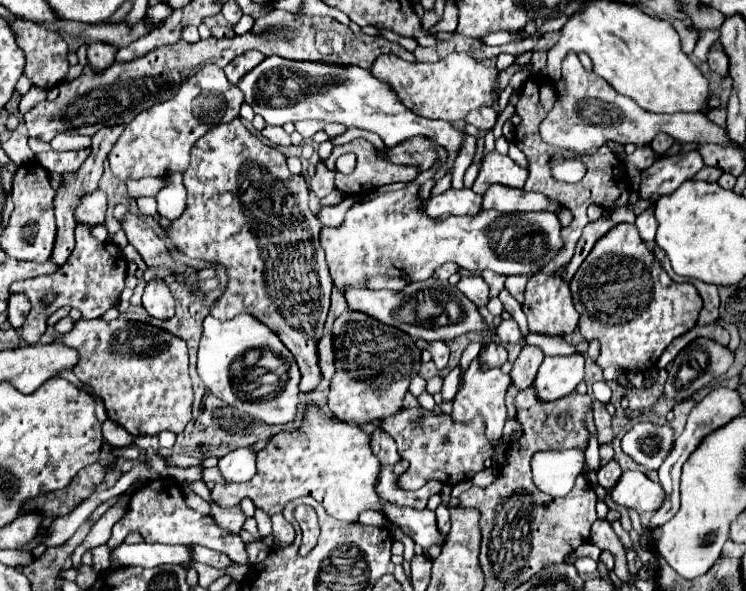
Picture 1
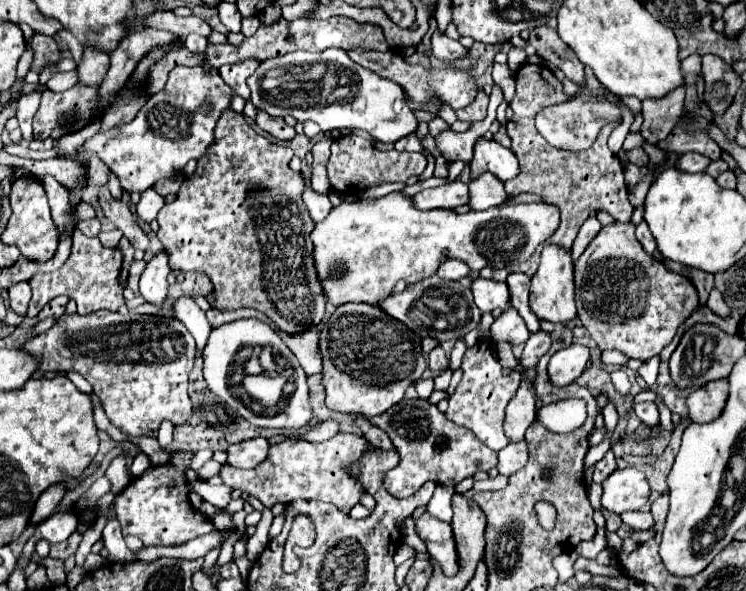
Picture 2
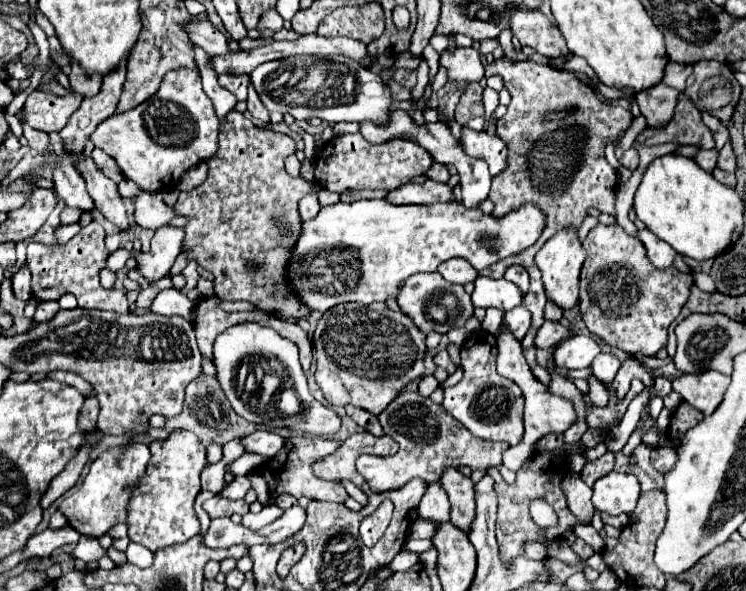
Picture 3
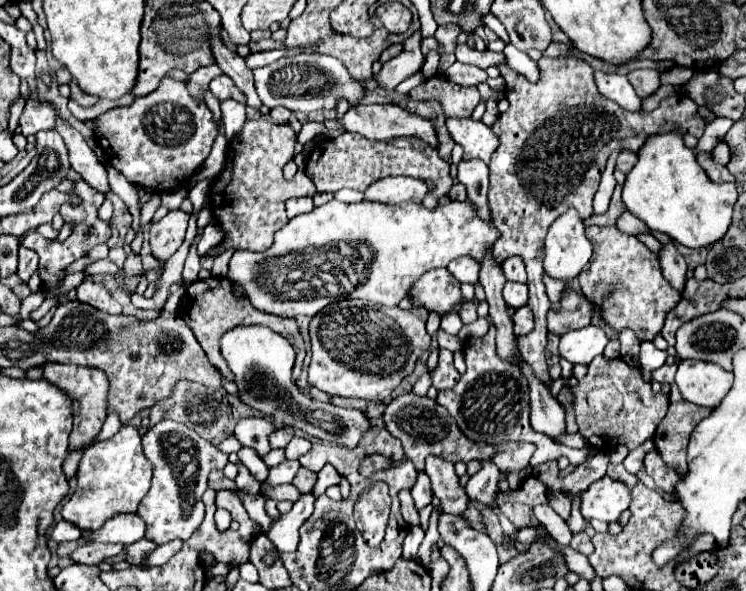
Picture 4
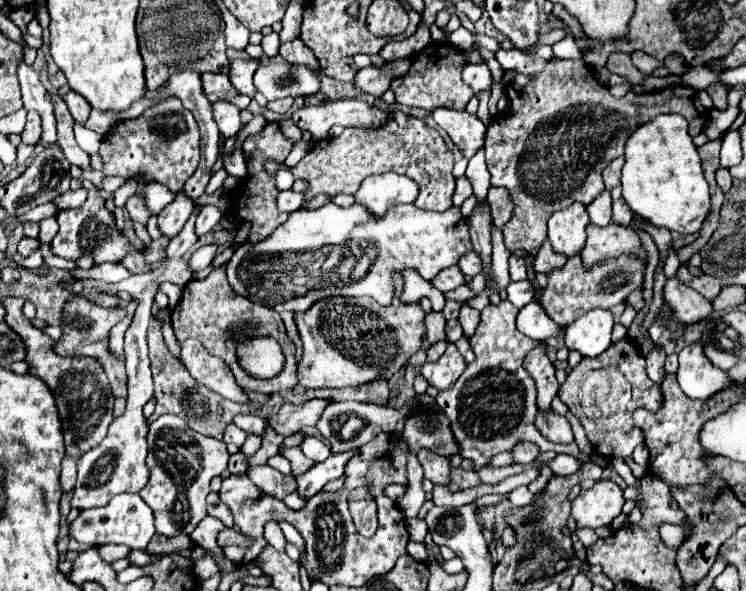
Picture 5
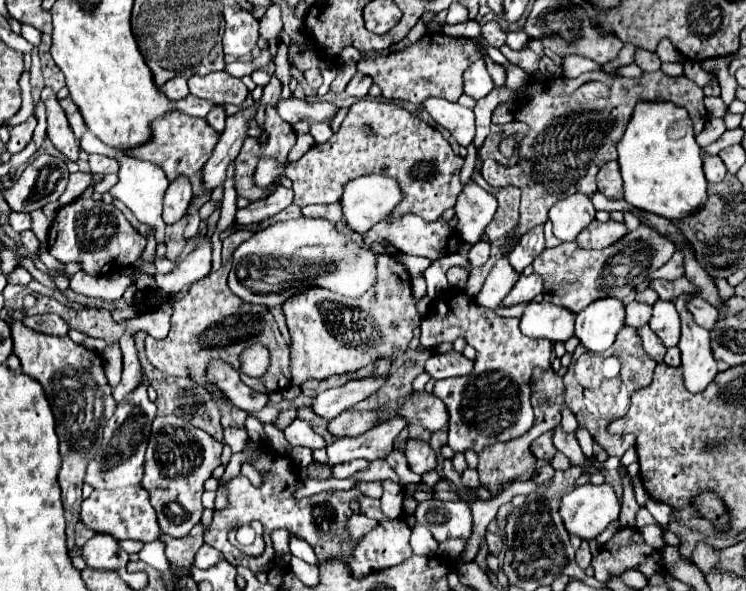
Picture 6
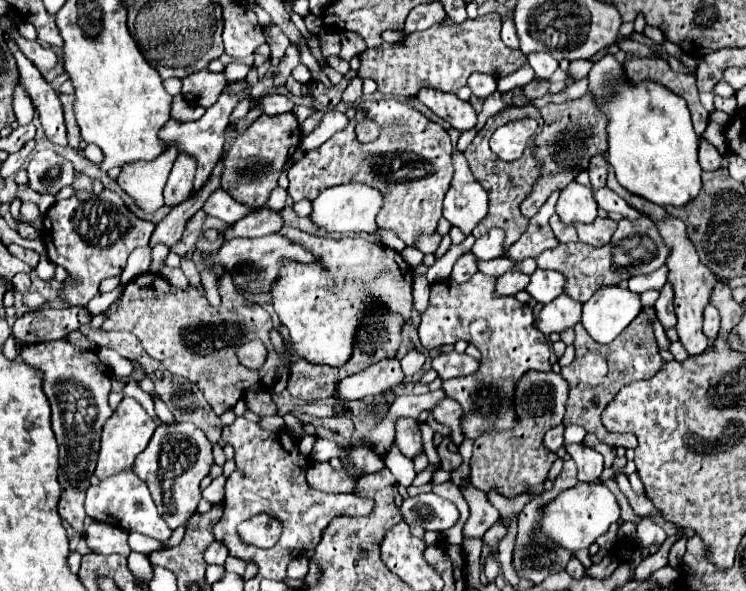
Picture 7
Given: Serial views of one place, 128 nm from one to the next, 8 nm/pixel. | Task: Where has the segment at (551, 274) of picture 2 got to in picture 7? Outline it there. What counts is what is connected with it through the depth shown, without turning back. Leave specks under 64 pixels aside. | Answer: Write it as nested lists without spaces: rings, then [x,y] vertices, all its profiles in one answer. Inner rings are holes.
[[[572,182],[568,188],[564,188],[556,204],[556,214],[566,226],[576,222],[582,222],[582,224],[592,222],[596,218],[596,210],[598,210],[598,204],[592,192],[578,182]]]

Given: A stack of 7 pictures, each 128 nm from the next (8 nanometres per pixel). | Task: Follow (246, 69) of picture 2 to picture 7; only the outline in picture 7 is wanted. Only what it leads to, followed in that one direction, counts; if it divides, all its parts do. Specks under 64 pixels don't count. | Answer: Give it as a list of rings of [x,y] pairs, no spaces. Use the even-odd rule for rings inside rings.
[[[200,70],[186,76],[182,84],[182,96],[186,98],[186,102],[210,108],[212,104],[216,104],[218,96],[232,84],[232,80],[228,80],[224,74]]]

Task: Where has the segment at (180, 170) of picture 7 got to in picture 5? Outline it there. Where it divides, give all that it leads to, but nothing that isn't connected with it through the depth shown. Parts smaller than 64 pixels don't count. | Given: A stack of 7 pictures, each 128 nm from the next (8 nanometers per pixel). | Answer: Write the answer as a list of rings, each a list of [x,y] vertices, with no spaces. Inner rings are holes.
[[[178,192],[176,200],[172,204],[168,204],[158,214],[158,230],[162,232],[162,236],[172,240],[184,228],[184,224],[190,218],[192,210],[194,210],[192,200],[184,192]]]

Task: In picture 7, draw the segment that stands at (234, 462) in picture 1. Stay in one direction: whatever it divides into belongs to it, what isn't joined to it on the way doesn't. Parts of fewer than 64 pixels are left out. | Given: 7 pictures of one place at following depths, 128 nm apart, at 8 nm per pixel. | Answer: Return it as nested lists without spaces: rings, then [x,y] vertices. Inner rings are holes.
[[[396,358],[382,360],[380,364],[372,364],[366,370],[344,378],[334,392],[334,398],[338,402],[352,402],[362,400],[364,396],[378,396],[386,392],[388,386],[398,386],[402,378],[404,372]]]

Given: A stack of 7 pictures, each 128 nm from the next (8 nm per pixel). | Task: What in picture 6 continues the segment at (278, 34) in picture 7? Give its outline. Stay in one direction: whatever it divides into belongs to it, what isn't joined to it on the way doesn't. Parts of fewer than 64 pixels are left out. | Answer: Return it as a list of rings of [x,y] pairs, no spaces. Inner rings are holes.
[[[272,4],[266,12],[266,16],[260,20],[260,36],[270,40],[270,38],[278,38],[278,32],[282,30],[282,14],[280,14],[280,6]]]

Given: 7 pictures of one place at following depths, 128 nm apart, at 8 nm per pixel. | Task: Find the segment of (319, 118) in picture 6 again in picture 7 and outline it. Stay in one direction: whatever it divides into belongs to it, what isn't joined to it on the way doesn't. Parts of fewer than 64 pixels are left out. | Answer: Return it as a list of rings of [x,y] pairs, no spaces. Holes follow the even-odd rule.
[[[272,94],[268,96],[268,100],[264,100],[264,114],[284,114],[292,110],[294,110],[294,102],[284,94]]]

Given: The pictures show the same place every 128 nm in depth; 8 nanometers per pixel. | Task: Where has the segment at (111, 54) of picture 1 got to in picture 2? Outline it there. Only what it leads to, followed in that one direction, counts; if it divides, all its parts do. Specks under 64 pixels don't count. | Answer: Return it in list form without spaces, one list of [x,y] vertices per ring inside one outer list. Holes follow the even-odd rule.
[[[86,48],[78,64],[78,82],[88,86],[100,86],[110,68],[110,56],[96,48]]]

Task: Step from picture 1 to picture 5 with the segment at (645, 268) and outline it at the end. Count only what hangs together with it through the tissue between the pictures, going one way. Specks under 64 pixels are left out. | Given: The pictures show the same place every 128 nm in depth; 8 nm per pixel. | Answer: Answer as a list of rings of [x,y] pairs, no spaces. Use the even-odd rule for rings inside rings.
[[[588,224],[586,232],[588,232],[588,242],[582,252],[584,268],[592,268],[598,262],[606,262],[622,254],[636,256],[644,264],[648,264],[648,254],[640,244],[640,236],[632,228],[618,224],[608,224],[604,228]],[[644,286],[636,288],[634,292],[630,292],[630,296],[624,300],[624,304],[632,306],[632,308],[636,308],[636,312],[640,312],[644,308]]]

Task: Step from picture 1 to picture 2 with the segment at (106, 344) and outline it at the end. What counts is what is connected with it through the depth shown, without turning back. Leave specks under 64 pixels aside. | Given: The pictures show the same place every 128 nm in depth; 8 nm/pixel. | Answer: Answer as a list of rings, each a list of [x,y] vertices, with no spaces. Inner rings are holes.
[[[94,312],[92,316],[64,314],[48,332],[38,334],[30,342],[26,342],[24,348],[36,352],[36,356],[44,356],[44,360],[40,360],[40,372],[66,370],[82,374],[92,384],[94,394],[100,398],[110,422],[130,436],[158,436],[158,428],[164,420],[180,426],[194,412],[188,396],[188,374],[194,364],[196,348],[192,334],[180,320],[132,312],[128,312],[126,316],[118,312]]]

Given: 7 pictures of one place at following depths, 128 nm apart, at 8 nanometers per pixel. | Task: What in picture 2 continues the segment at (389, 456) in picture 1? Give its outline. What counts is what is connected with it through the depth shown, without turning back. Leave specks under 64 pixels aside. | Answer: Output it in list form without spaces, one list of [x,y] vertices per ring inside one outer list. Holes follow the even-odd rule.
[[[356,416],[354,422],[362,428],[364,438],[366,438],[374,448],[378,448],[378,450],[394,450],[394,446],[392,446],[392,442],[390,442],[390,438],[386,436],[386,432],[382,432],[382,430],[376,428],[374,424],[370,424],[366,418]]]

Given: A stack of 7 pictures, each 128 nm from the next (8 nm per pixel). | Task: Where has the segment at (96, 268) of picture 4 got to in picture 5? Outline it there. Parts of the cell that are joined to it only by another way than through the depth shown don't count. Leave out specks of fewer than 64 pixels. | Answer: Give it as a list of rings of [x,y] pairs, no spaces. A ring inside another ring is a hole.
[[[41,244],[40,250],[43,255],[44,263],[49,267],[55,267],[67,271],[78,267],[76,261],[74,260],[66,260],[58,256],[54,256],[50,250],[50,244]]]

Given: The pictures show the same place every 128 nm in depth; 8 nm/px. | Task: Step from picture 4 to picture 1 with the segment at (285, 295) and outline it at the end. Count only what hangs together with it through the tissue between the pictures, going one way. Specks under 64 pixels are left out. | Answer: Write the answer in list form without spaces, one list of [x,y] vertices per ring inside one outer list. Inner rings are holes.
[[[410,182],[406,188],[396,192],[378,194],[368,202],[354,202],[354,206],[346,212],[346,222],[340,228],[324,228],[320,234],[320,244],[326,252],[326,262],[330,266],[330,274],[334,284],[344,290],[348,284],[364,286],[372,276],[398,276],[406,282],[428,280],[436,266],[454,262],[460,268],[480,274],[484,268],[504,276],[534,276],[538,274],[550,260],[556,258],[560,248],[564,246],[560,238],[560,220],[552,216],[552,212],[498,212],[498,210],[482,210],[478,216],[446,216],[434,220],[430,216],[420,216],[420,200],[416,200],[418,184]]]

